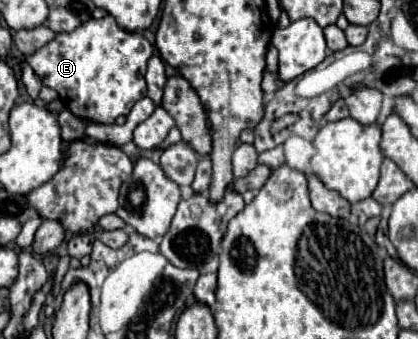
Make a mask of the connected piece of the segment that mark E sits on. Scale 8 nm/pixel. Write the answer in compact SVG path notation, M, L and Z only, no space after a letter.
M105 16L101 20L91 18L83 26L75 28L73 32L63 32L57 34L55 40L45 44L41 50L37 50L29 58L29 66L39 74L45 86L57 90L65 106L79 118L85 118L89 122L99 122L99 124L113 124L117 116L129 114L133 104L145 96L147 84L145 84L145 68L147 60L151 58L151 44L149 40L139 34L139 32L129 32L123 30L113 16Z

